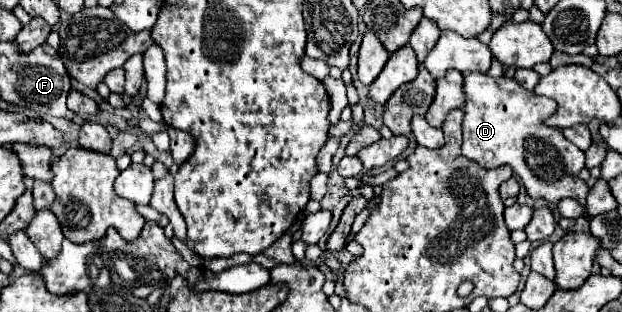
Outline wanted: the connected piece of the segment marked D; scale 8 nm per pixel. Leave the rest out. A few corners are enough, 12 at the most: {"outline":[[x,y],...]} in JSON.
{"outline":[[464,75],[462,153],[534,199],[586,199],[584,151],[514,77]]}

